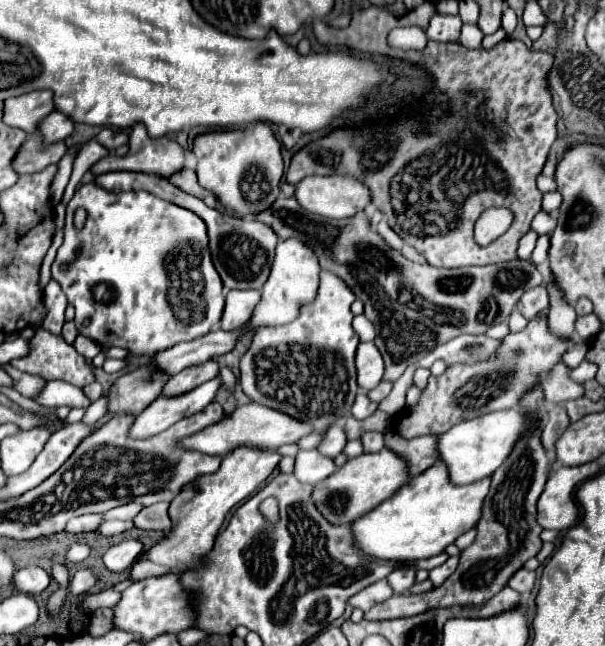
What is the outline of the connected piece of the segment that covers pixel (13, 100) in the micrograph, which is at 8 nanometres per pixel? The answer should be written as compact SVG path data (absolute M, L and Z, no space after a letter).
M31 91L25 95L9 97L3 107L3 121L9 127L27 131L29 135L37 131L39 123L53 111L51 91Z

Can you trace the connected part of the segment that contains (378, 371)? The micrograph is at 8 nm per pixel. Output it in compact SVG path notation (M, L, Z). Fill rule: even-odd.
M359 343L357 349L357 383L371 391L383 377L383 357L375 349L375 343Z

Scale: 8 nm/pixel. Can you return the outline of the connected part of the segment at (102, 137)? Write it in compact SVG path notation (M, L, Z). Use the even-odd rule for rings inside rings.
M105 127L95 139L97 139L101 145L105 145L109 151L115 151L117 147L129 143L129 133L117 131L117 129L111 129L111 127Z

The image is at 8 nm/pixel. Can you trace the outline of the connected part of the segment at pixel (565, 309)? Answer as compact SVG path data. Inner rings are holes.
M551 273L547 277L547 291L549 291L549 297L555 299L551 301L551 307L549 307L549 327L555 335L561 335L561 337L571 337L575 333L575 309L561 297L561 291L555 287L553 279L551 279Z

